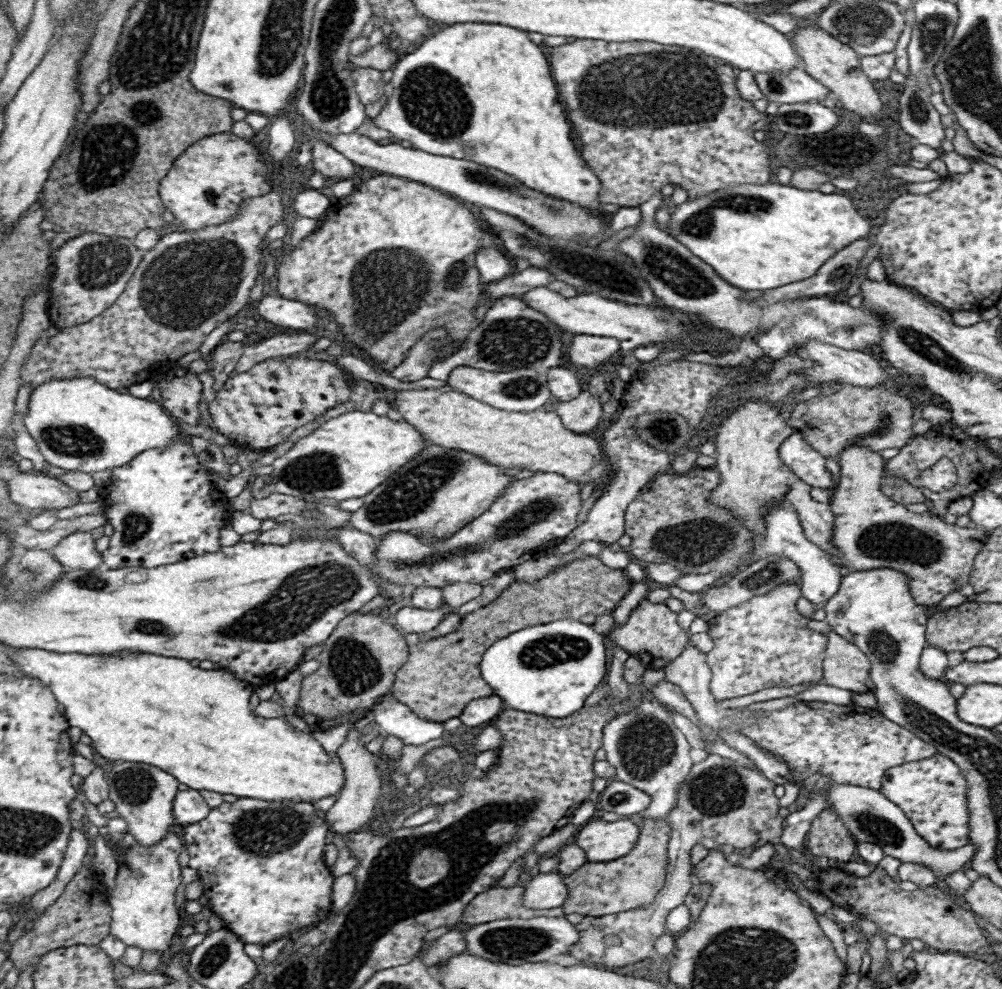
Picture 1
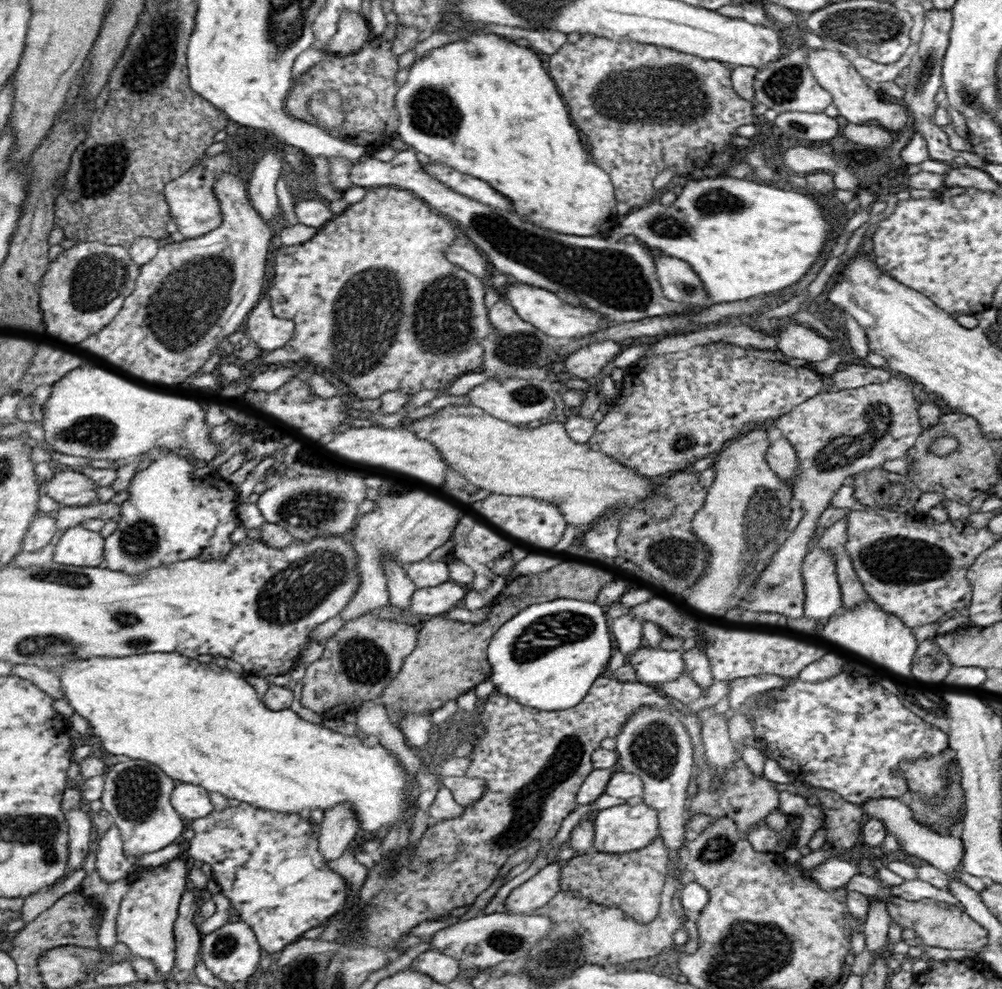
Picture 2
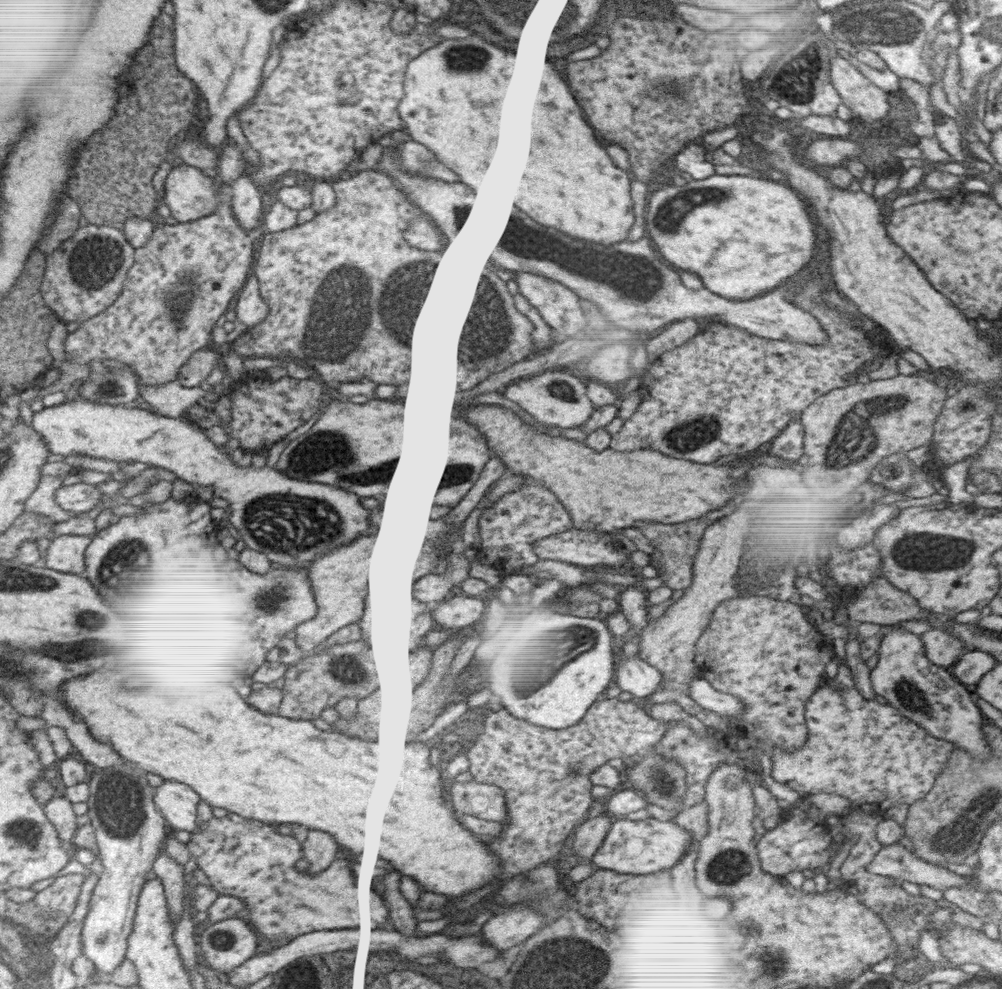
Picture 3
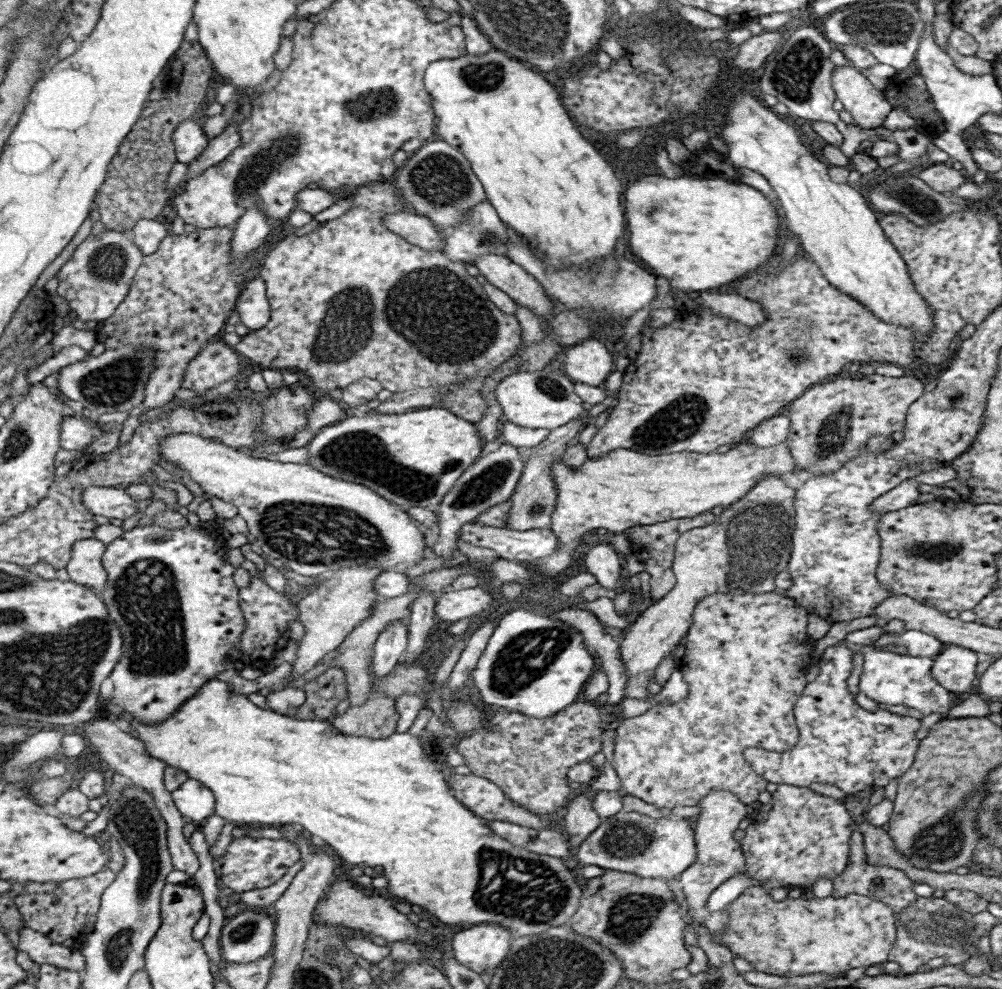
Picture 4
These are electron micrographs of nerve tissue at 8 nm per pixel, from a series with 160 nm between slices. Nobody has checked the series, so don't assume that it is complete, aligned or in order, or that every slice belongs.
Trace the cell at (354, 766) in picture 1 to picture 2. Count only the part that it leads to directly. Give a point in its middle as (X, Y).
(339, 826)

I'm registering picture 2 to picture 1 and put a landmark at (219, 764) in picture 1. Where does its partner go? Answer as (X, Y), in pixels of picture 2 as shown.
(221, 759)

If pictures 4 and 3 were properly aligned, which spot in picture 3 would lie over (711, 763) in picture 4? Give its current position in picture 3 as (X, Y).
(723, 765)

